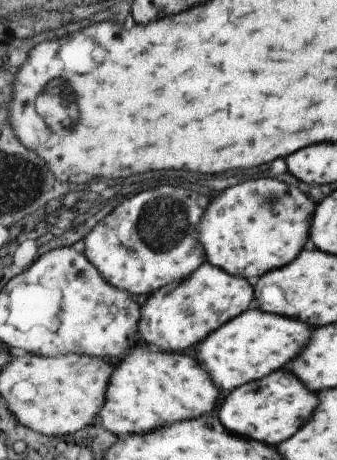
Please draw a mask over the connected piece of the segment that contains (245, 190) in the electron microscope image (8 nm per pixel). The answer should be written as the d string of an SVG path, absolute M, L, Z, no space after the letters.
M266 177L244 181L210 203L197 226L198 241L212 265L230 275L258 279L299 256L308 243L317 204L300 193L298 187L286 185L278 179Z

